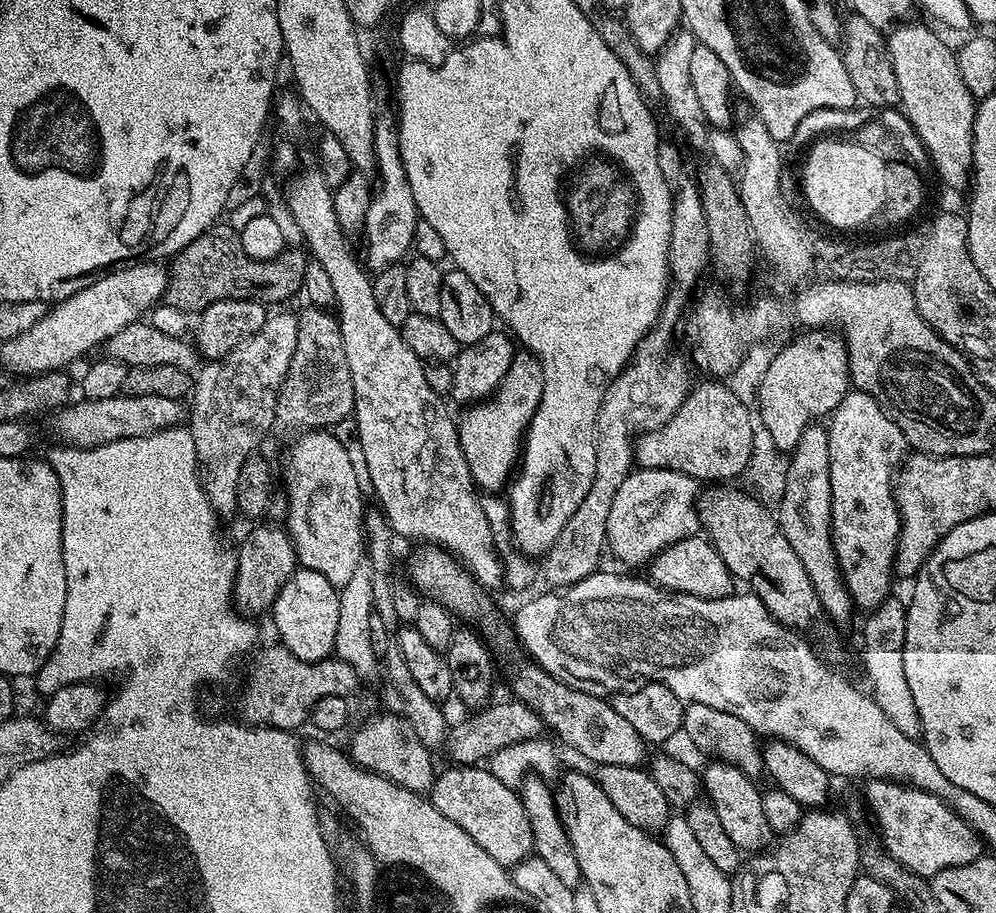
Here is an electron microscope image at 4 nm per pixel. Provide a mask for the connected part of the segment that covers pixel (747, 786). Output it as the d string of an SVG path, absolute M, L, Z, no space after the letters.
M713 759L708 763L712 764L702 768L702 788L712 798L710 806L721 819L726 834L730 834L730 842L734 842L741 853L763 853L769 847L770 829L766 822L766 810L762 810L764 797L761 789L756 789L757 781L724 760Z

